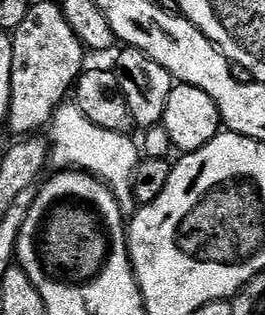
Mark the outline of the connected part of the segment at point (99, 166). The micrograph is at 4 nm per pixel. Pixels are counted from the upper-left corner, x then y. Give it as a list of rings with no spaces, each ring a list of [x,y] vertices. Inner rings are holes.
[[[73,103],[57,106],[57,113],[51,122],[52,129],[51,165],[54,170],[76,169],[82,173],[92,173],[109,186],[118,201],[128,203],[134,200],[133,173],[137,170],[139,145],[132,141],[132,136],[95,127],[95,123],[91,123],[91,119],[87,119],[87,115],[83,115],[83,111],[79,111]]]

